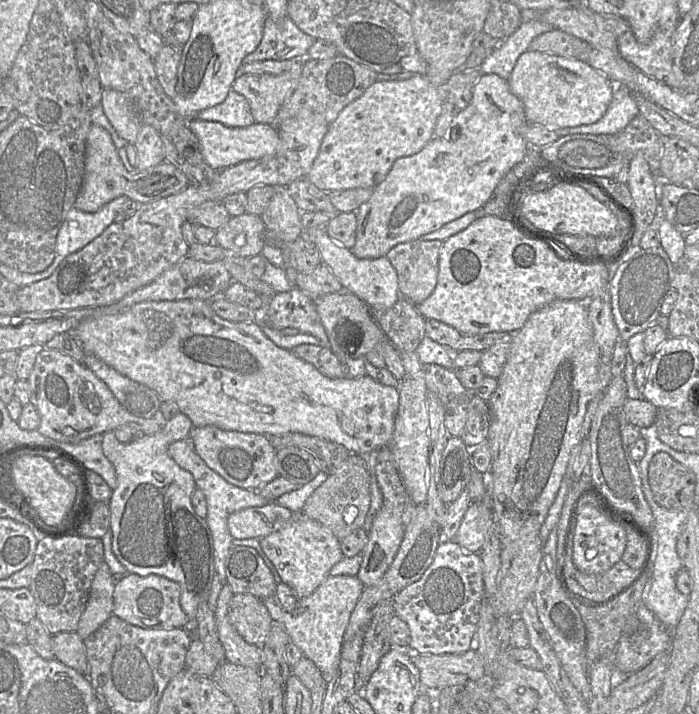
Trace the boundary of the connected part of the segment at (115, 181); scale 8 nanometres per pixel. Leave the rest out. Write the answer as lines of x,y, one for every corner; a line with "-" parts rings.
91,124
85,145
84,177
74,207
82,212
94,213
119,196
126,196
138,204
145,204
179,193
189,184
186,175
167,161
144,171
128,172
109,132
100,125

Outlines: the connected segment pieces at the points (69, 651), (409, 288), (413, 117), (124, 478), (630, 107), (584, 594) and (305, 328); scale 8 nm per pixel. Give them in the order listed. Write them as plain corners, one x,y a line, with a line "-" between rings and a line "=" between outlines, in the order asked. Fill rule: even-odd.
60,632
52,636
55,659
88,677
88,660
83,640
76,632
=
411,240
391,248
386,257
394,267
400,296
414,305
434,291
438,281
438,260
443,241
=
426,76
374,82
330,124
305,177
324,192
375,188
396,159
420,152
432,140
442,103
443,89
433,85
=
177,413
155,434
138,434
130,442
121,443
113,431
103,433
102,449
117,475
117,487
110,501
112,550
127,572
146,577
156,574
177,582
181,587
180,606
189,621
195,620
200,603
208,602
215,576
213,538
205,518
195,512
191,496
196,488
192,474
181,468
169,455
168,447
189,437
193,424
190,418
=
616,84
612,101
604,116
596,123
573,127
573,129
559,129
560,137
571,134
616,134
640,114
634,94
626,87
=
573,536
566,544
563,574
570,585
569,592
589,603
601,604
616,597
639,577
637,569
629,567
622,559
608,571
586,574
577,569
573,562
=
297,287
276,293
265,311
264,322
277,330
296,328
301,333
317,337
322,346
329,348
329,341
321,323
313,298

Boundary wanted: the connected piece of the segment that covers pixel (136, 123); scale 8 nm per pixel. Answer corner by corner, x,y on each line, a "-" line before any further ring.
103,89
101,106
117,134
134,144
143,123
131,97
118,90

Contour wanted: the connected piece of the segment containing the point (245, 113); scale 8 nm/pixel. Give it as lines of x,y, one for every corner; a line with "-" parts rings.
232,89
222,103
200,111
196,117
205,121
217,121
227,127
247,127
255,123
248,100

